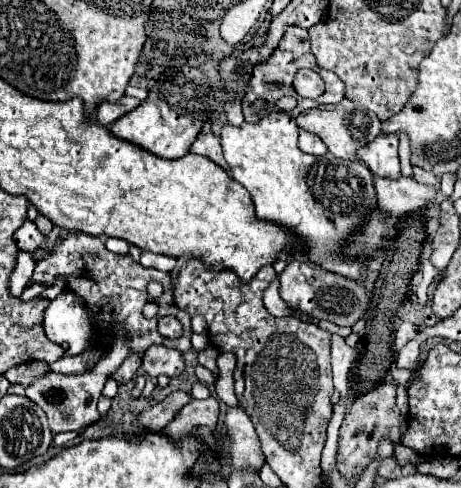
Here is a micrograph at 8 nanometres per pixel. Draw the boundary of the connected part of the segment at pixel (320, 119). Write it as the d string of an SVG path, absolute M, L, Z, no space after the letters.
M344 98L340 104L334 104L334 106L318 106L318 108L304 110L296 118L296 122L300 128L318 134L328 146L328 150L334 156L344 158L344 160L358 160L358 150L366 146L368 142L372 142L382 130L382 122L374 114L370 114L370 110L356 106L348 98Z

